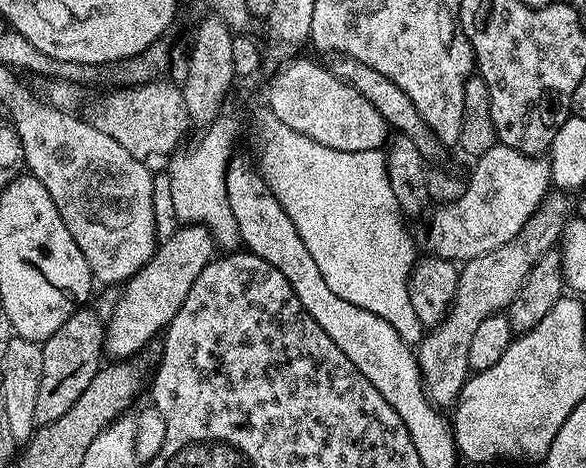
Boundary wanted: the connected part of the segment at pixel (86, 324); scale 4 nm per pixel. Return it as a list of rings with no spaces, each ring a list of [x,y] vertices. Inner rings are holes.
[[[90,306],[79,307],[47,340],[41,341],[44,370],[40,370],[40,390],[36,390],[35,425],[52,423],[73,406],[96,377],[104,360],[104,324]]]

